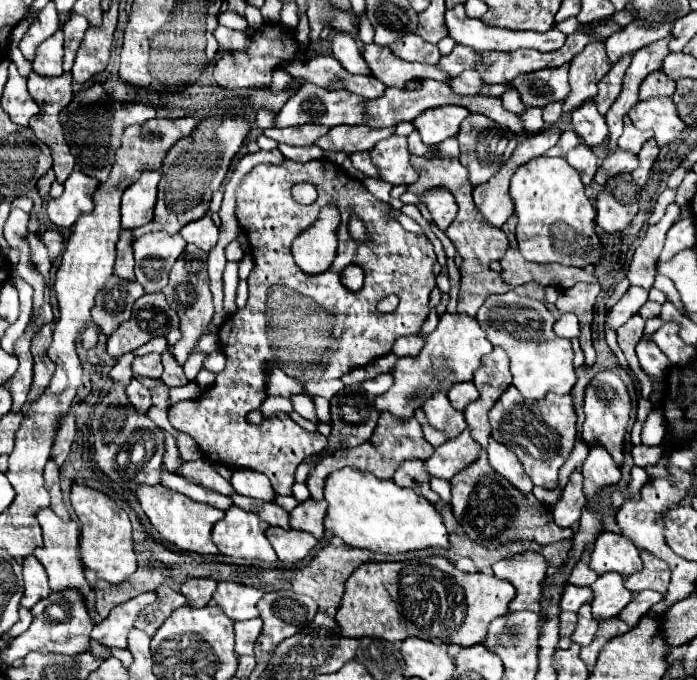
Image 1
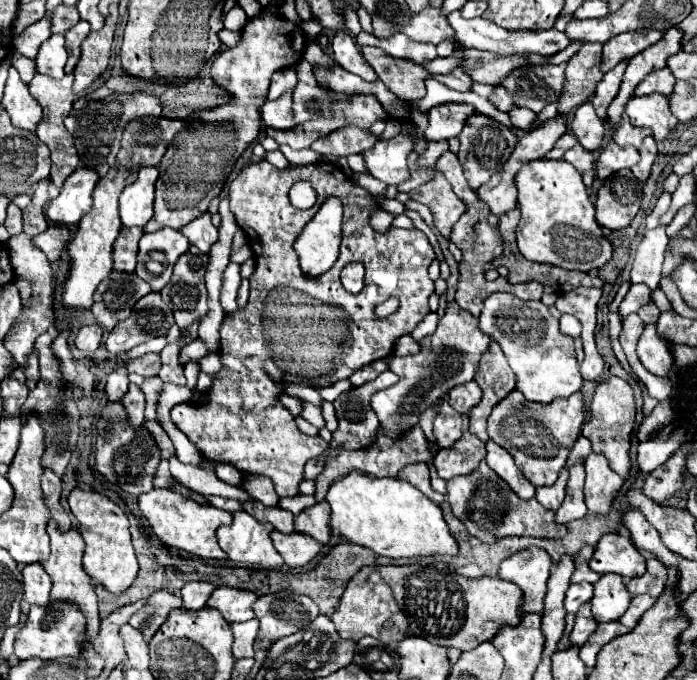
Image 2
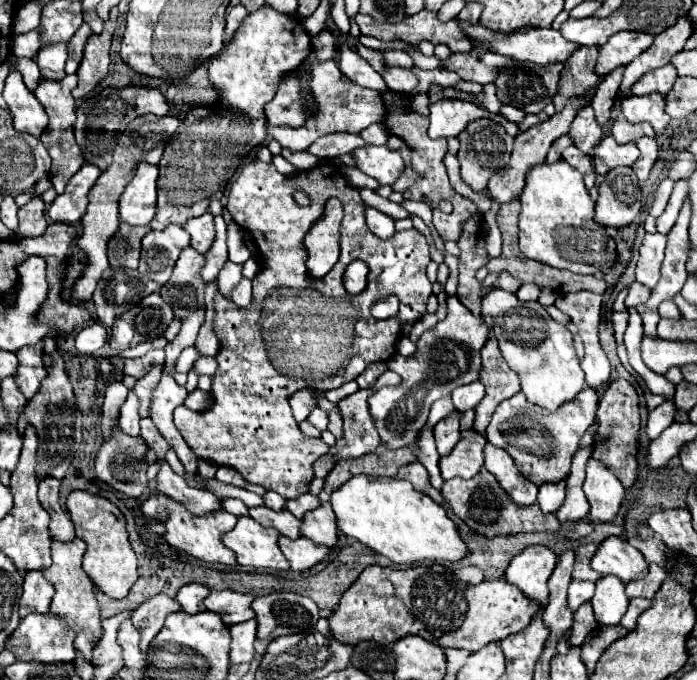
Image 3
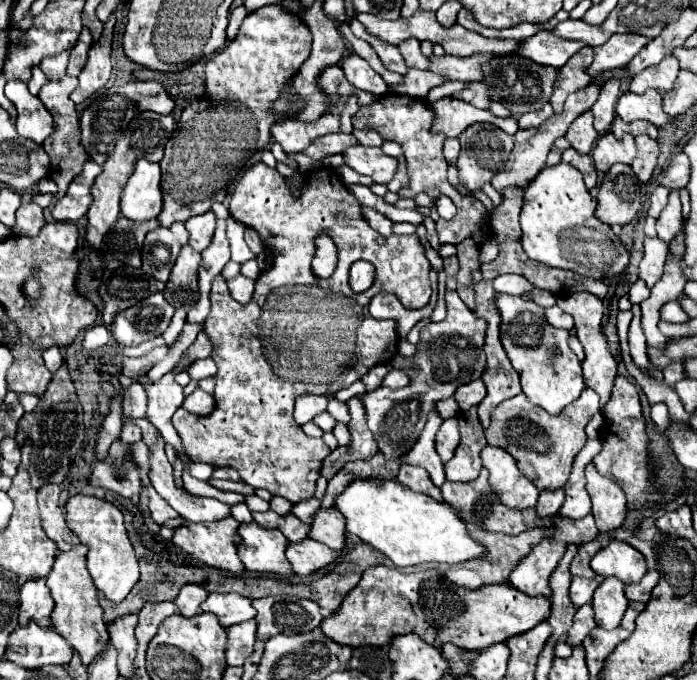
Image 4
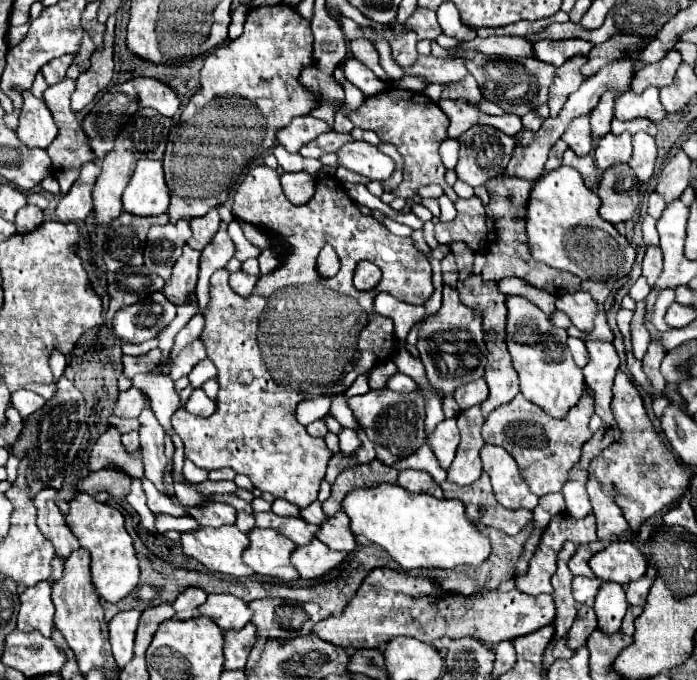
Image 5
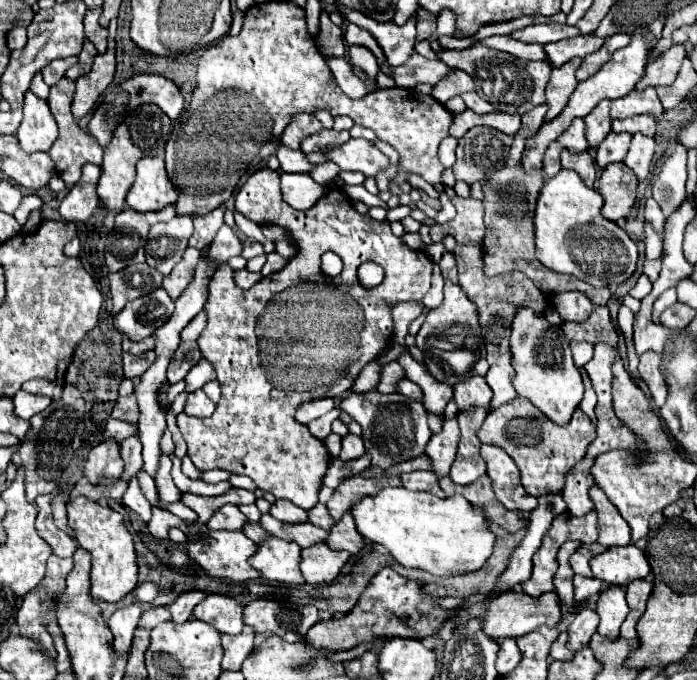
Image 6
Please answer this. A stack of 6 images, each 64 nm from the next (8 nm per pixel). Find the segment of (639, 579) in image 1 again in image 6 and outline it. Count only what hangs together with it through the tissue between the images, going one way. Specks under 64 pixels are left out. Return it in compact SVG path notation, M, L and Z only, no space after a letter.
M634 580L632 584L626 586L626 600L628 600L628 606L632 610L640 610L644 612L646 608L646 602L652 594L652 588L654 584L650 580Z

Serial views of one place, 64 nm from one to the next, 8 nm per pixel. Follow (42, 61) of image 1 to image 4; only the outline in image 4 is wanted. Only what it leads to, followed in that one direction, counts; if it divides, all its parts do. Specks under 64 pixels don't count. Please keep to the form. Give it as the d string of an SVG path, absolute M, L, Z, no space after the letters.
M62 52L60 56L52 56L52 58L44 60L44 64L40 64L40 68L42 68L42 72L46 74L46 78L48 78L48 80L56 82L56 80L60 80L60 78L64 78L64 76L66 76L68 56L70 56L68 52Z

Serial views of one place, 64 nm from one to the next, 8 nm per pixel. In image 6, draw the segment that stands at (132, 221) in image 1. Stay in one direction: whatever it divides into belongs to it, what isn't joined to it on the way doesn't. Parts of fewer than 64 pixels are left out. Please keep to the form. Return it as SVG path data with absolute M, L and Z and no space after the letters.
M144 156L138 164L136 180L126 196L126 202L136 212L162 210L178 200L178 190L168 178L164 156Z

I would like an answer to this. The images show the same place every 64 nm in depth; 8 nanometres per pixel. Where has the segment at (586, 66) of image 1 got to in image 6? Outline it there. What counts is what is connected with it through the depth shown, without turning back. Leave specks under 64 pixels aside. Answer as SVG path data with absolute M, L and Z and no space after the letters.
M572 58L564 66L558 66L552 70L550 82L546 86L546 104L548 104L548 112L544 116L546 122L554 120L564 110L570 94L576 90L576 86L578 86L576 70L578 70L580 62L582 62L580 58Z

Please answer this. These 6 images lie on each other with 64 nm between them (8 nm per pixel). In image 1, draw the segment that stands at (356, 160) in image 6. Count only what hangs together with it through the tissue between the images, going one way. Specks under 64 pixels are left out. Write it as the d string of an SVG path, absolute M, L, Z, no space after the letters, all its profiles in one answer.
M390 136L380 140L380 144L370 150L370 160L378 168L378 176L384 182L394 186L416 182L416 170L410 164L406 136Z

